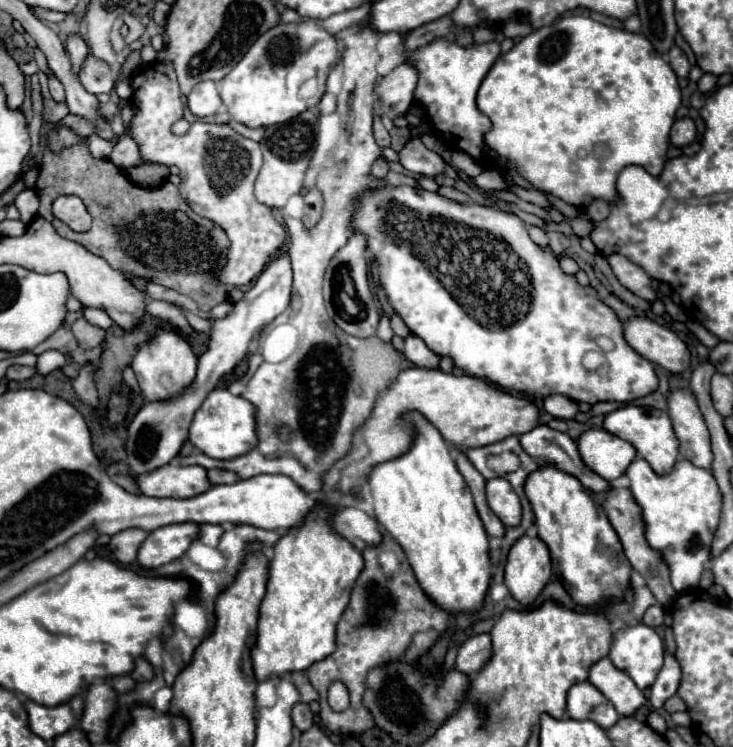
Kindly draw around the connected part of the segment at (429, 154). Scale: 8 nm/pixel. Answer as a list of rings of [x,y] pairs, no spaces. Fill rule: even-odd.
[[[409,140],[405,144],[405,148],[399,152],[399,158],[401,158],[401,164],[405,170],[413,172],[413,174],[421,174],[421,176],[439,176],[439,174],[445,174],[445,160],[423,146],[421,140]]]

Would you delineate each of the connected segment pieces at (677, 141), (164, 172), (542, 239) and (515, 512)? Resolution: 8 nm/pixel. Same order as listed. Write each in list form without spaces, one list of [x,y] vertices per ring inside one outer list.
[[[679,118],[671,130],[671,144],[677,148],[683,148],[695,140],[695,134],[697,134],[697,130],[695,130],[693,120],[691,118]]]
[[[141,162],[133,168],[127,170],[127,176],[141,186],[159,186],[161,182],[167,180],[169,176],[169,168],[165,164],[149,164],[149,162]]]
[[[527,226],[527,230],[529,230],[531,240],[533,240],[533,242],[535,242],[539,248],[547,248],[547,246],[549,246],[547,234],[545,234],[541,228],[537,228],[537,226]]]
[[[505,478],[487,480],[487,504],[505,526],[517,526],[521,520],[519,496]]]

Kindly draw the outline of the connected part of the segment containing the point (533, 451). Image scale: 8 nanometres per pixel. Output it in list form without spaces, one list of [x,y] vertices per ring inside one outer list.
[[[537,426],[531,432],[521,434],[519,442],[533,460],[541,464],[551,462],[563,472],[577,476],[591,492],[609,492],[611,484],[585,466],[577,452],[577,444],[565,432],[551,430],[549,426]]]

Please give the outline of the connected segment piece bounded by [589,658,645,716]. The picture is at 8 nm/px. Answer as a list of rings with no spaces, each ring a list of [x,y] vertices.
[[[609,658],[591,666],[589,682],[609,698],[621,716],[631,716],[645,704],[645,694],[625,672],[617,670]]]

